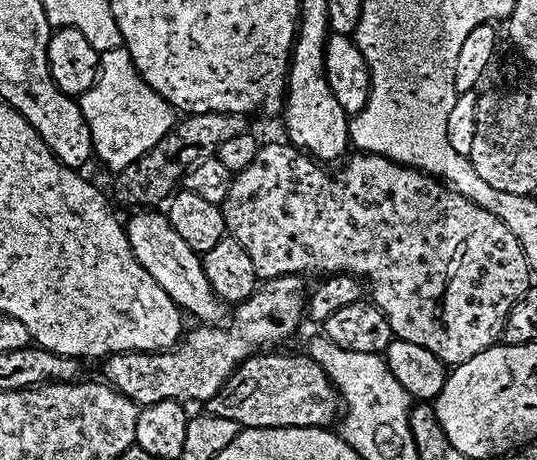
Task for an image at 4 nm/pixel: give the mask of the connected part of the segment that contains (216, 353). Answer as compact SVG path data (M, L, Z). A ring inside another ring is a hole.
M280 275L277 279L267 280L252 292L249 299L235 304L227 325L196 325L174 349L122 351L119 355L109 355L103 360L103 378L109 387L120 391L137 405L171 399L207 401L222 389L224 382L248 356L271 348L268 347L271 343L280 343L287 335L295 333L300 315L302 319L306 311L304 281L299 275Z

